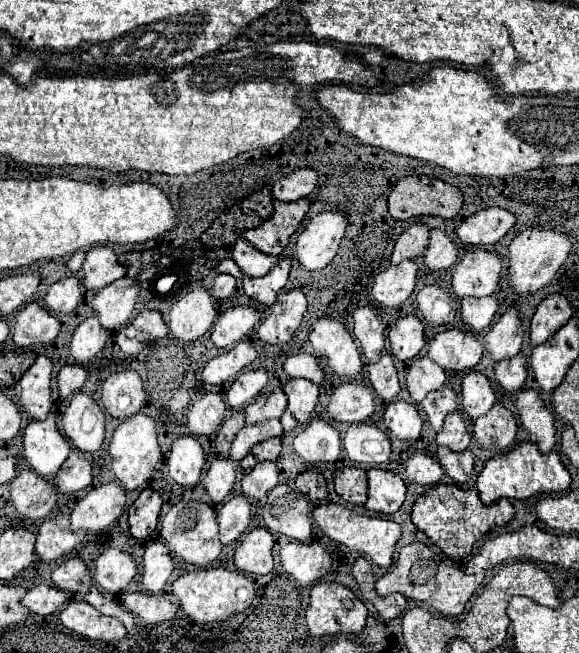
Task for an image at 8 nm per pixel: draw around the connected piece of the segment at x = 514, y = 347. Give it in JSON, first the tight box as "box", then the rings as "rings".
{"box":[484,309,524,363],"rings":[[[508,309],[488,331],[484,337],[484,347],[494,363],[504,361],[506,357],[514,357],[520,353],[524,333],[520,325],[520,317],[516,309]]]}

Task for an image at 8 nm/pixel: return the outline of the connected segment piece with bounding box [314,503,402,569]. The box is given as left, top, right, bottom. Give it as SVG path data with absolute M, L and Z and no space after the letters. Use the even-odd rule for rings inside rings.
M320 505L314 509L314 521L316 525L324 531L324 535L328 535L332 541L342 543L354 551L362 551L366 553L378 567L388 569L392 563L392 555L394 555L394 547L396 541L402 535L402 527L398 523L394 523L392 519L382 519L382 517L366 517L360 515L352 509L346 509L342 505Z

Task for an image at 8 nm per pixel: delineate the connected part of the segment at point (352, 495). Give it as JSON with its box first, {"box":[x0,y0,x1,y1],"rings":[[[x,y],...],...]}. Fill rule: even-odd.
{"box":[334,467,368,505],"rings":[[[342,467],[334,471],[334,485],[336,493],[346,499],[352,505],[364,505],[368,483],[366,483],[366,471],[358,467]]]}

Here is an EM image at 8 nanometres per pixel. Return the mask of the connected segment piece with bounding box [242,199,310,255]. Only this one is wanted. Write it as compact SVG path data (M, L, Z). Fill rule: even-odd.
M308 199L282 203L274 201L272 217L256 229L248 229L242 233L242 239L252 243L258 251L266 255L280 255L288 245L290 235L298 229L300 221L308 211Z

